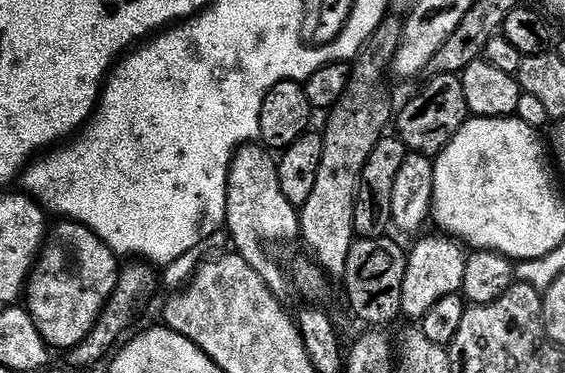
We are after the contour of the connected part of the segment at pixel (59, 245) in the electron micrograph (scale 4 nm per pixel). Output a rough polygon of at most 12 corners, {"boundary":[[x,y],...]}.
{"boundary":[[83,223],[53,224],[24,306],[47,347],[80,345],[120,259]]}

